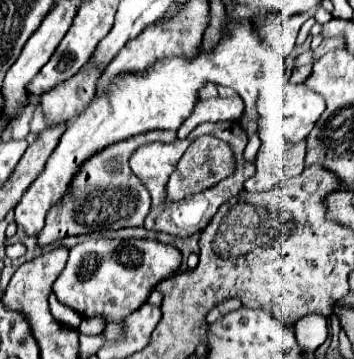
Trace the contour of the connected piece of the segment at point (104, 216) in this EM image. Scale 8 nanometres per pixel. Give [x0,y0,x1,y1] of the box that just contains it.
[38,131,176,245]

